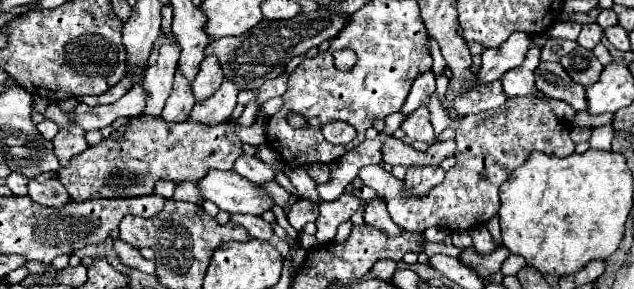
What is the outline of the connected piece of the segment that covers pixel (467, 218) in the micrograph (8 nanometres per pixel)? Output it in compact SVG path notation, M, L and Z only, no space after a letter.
M434 93L434 99L428 103L430 119L435 135L452 127L456 131L456 165L446 171L444 181L438 187L432 187L428 195L418 197L404 187L404 181L396 179L382 165L368 165L360 169L360 179L364 185L372 187L376 195L386 199L390 217L406 231L424 233L428 227L440 227L446 231L466 231L478 223L486 223L500 207L498 187L508 179L508 175L520 167L532 151L542 151L546 155L568 157L574 153L574 143L570 139L570 125L560 121L550 105L538 97L512 97L506 105L494 111L482 111L478 115L468 115L452 119L448 109Z

